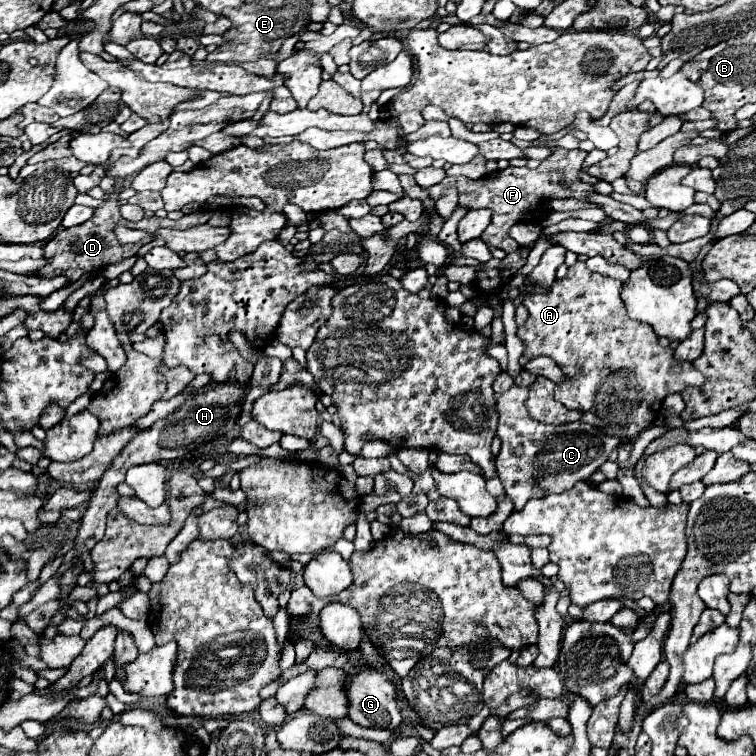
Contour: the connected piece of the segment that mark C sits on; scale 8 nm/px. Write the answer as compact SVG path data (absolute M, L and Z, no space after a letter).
M513 386L505 394L497 396L497 436L501 438L501 452L495 458L495 468L505 486L505 494L513 500L515 512L523 510L529 498L559 494L575 486L579 480L589 480L589 476L607 460L609 452L619 444L619 438L607 436L595 426L583 422L569 422L561 426L535 422L525 406L527 394L529 388Z

